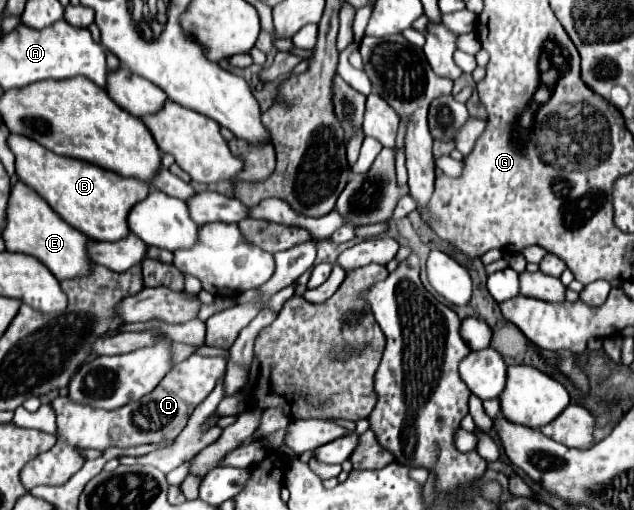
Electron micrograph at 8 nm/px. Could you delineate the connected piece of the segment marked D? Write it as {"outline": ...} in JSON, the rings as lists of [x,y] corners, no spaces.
{"outline":[[[192,354],[184,362],[176,364],[150,394],[120,406],[118,410],[98,410],[90,404],[82,406],[78,402],[70,402],[68,396],[58,396],[52,402],[58,424],[58,442],[48,452],[42,452],[24,466],[20,476],[22,484],[26,490],[32,490],[40,484],[64,484],[84,464],[84,460],[78,456],[78,448],[104,450],[110,446],[138,446],[176,438],[184,430],[192,410],[214,390],[224,374],[226,358]]]}

